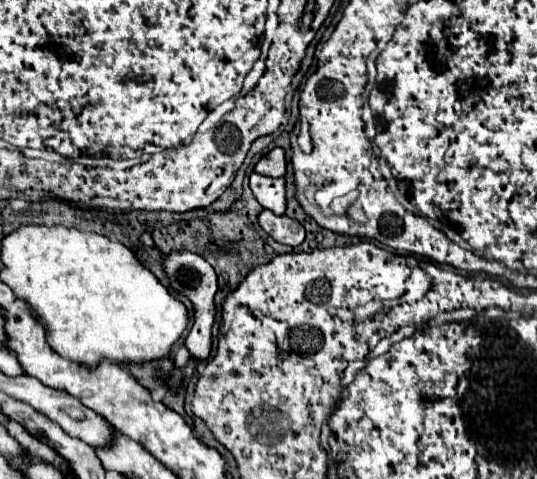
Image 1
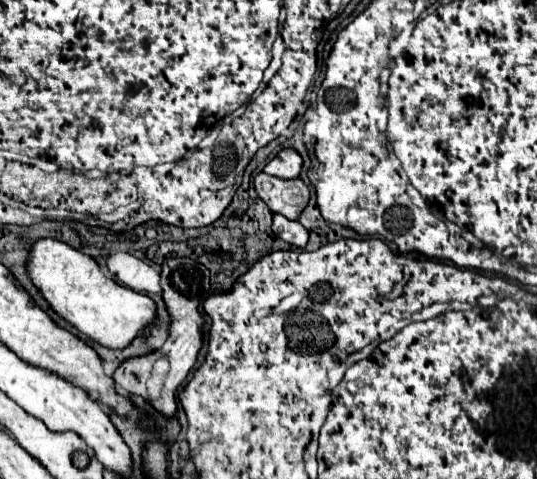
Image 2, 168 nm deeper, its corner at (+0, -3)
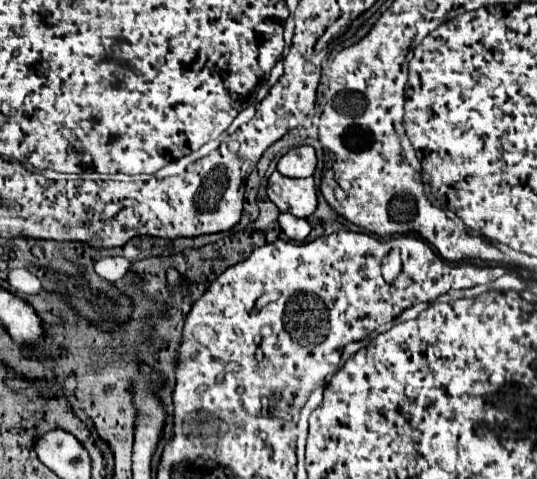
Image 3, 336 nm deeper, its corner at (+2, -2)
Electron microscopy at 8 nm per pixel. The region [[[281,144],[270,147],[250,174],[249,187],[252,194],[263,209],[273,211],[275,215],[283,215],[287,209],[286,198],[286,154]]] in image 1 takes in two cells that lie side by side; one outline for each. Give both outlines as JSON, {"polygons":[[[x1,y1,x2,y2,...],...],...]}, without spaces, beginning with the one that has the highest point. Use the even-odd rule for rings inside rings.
{"polygons":[[[280,145,270,147,268,153,255,164,256,166,254,166,253,171,260,173,260,175,266,175,267,177,284,177,286,175,287,150,284,145,282,147]],[[258,172,250,174,249,187,252,194,263,209,273,211,275,215,283,215,287,209,286,179,260,175]]]}

